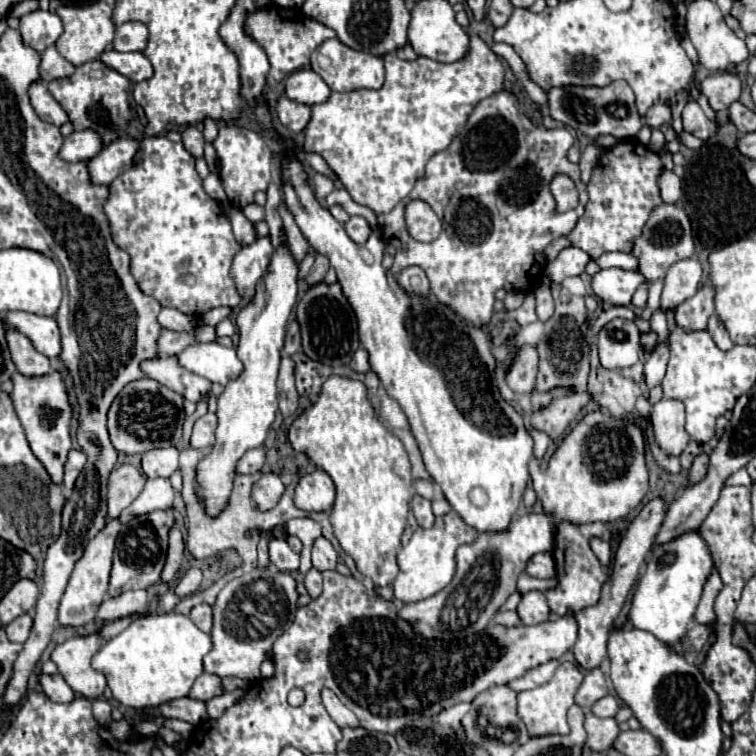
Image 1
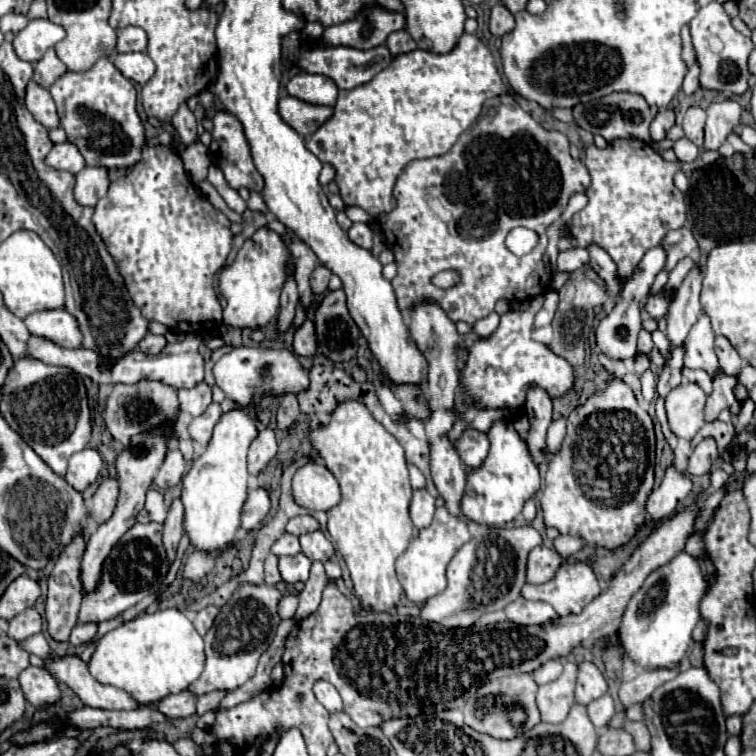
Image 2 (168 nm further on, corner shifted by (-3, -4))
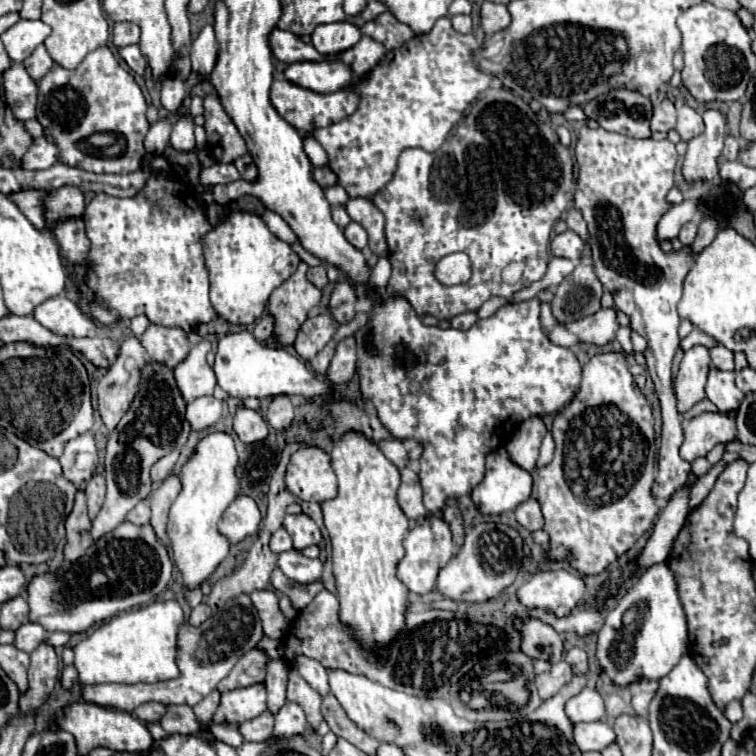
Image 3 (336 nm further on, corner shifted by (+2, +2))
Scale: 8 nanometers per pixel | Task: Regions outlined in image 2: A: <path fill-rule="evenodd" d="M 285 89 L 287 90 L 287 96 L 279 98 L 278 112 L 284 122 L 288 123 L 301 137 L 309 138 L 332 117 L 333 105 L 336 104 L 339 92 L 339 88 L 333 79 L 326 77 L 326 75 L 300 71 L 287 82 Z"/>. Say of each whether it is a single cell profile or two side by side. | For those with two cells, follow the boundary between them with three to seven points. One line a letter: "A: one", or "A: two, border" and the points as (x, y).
A: two, border (287, 94), (307, 102), (332, 107)

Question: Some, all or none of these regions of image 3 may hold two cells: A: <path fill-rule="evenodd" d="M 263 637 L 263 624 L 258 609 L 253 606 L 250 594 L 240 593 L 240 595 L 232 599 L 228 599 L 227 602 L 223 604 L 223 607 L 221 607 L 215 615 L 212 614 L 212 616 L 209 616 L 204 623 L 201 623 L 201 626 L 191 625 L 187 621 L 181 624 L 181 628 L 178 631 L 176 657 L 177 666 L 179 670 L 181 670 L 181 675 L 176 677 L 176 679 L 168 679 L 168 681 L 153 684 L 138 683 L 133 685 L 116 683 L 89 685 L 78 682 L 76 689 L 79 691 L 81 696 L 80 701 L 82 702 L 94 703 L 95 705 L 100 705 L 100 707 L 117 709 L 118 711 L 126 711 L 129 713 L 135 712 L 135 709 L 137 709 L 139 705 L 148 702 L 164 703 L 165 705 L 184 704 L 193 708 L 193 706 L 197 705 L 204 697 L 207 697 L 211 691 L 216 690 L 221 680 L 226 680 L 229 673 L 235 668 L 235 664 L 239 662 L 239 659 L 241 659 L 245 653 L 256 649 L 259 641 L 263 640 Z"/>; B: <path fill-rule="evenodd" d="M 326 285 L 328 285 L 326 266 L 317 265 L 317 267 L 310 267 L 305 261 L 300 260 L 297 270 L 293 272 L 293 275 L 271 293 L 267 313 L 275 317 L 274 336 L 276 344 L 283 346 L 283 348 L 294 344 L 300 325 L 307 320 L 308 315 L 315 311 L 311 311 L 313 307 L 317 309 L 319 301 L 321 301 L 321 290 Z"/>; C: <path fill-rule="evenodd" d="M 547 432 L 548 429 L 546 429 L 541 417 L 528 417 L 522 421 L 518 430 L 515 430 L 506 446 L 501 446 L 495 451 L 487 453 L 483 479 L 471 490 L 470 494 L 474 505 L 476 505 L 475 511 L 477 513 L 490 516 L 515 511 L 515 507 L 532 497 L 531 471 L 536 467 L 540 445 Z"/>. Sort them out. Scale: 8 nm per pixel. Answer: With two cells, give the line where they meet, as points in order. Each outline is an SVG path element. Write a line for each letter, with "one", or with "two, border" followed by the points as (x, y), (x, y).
A: one
B: two, border (308, 266), (306, 278), (320, 290)
C: two, border (506, 446), (508, 456), (515, 463), (530, 472)

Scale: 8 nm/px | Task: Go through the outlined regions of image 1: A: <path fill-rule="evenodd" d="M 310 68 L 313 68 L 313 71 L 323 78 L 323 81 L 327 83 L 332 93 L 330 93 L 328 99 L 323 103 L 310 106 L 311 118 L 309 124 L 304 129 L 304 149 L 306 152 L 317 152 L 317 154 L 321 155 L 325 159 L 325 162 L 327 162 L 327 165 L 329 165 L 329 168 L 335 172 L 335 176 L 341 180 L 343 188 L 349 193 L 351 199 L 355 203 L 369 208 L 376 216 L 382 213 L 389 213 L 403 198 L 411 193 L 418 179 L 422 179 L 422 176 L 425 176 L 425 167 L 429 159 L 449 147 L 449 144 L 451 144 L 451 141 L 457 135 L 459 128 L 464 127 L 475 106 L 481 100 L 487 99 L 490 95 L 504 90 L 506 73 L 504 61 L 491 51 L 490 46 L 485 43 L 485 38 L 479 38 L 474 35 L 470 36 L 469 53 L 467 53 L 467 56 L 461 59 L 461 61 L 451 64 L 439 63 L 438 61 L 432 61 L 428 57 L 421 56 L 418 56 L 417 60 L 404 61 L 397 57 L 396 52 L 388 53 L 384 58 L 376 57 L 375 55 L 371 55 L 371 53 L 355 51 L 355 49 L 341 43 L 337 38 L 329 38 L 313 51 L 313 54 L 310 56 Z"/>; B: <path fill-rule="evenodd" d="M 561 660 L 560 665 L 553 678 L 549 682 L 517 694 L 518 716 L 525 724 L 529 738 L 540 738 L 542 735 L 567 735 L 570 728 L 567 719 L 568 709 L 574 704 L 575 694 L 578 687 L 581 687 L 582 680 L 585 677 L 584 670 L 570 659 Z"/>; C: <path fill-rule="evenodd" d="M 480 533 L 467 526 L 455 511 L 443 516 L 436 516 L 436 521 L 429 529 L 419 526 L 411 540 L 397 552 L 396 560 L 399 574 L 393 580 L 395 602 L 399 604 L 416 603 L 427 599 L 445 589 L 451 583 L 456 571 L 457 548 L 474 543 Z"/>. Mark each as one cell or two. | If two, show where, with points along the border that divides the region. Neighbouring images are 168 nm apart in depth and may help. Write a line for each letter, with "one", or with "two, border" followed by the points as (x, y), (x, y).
A: two, border (384, 58), (384, 79), (378, 89), (356, 88), (347, 91), (332, 91)
B: one
C: one

